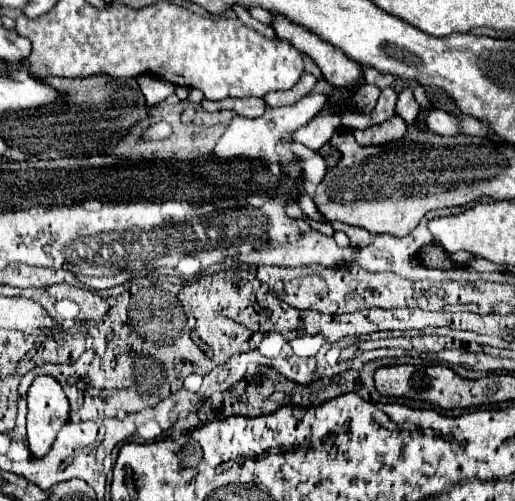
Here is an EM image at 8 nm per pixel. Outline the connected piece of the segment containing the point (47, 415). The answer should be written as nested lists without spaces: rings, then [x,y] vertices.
[[[43,375],[33,381],[27,395],[27,441],[35,457],[43,457],[61,425],[69,421],[69,401],[57,379]]]

